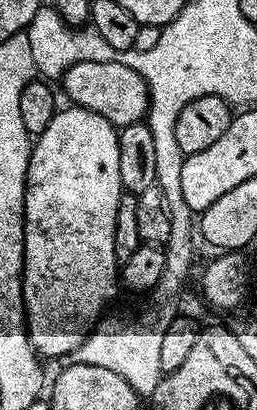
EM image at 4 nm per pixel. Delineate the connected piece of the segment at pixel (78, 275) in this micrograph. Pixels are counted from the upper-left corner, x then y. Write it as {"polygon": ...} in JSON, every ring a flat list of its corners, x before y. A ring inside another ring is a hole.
{"polygon":[[69,104,67,108,57,108,54,119,50,119,50,127,46,127,46,131,42,131,35,138,32,153,28,156,28,181,24,185,24,311,28,337,37,354,44,359,59,359,78,348,80,342,86,340,88,334,95,330,98,322,105,316,104,308,111,303,112,296,116,289,118,290,118,262,114,255,114,227,122,196,118,175,118,129,94,111,74,104]]}

